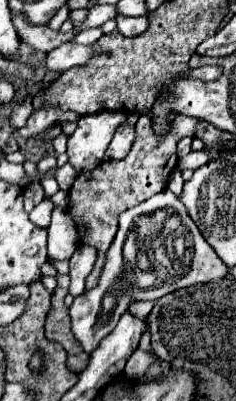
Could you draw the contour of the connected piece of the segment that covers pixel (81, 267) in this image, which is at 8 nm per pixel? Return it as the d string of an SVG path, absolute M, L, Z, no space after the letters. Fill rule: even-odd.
M78 246L78 250L74 252L74 256L70 258L70 294L78 296L84 292L84 280L90 274L92 266L96 260L96 250L90 246Z

